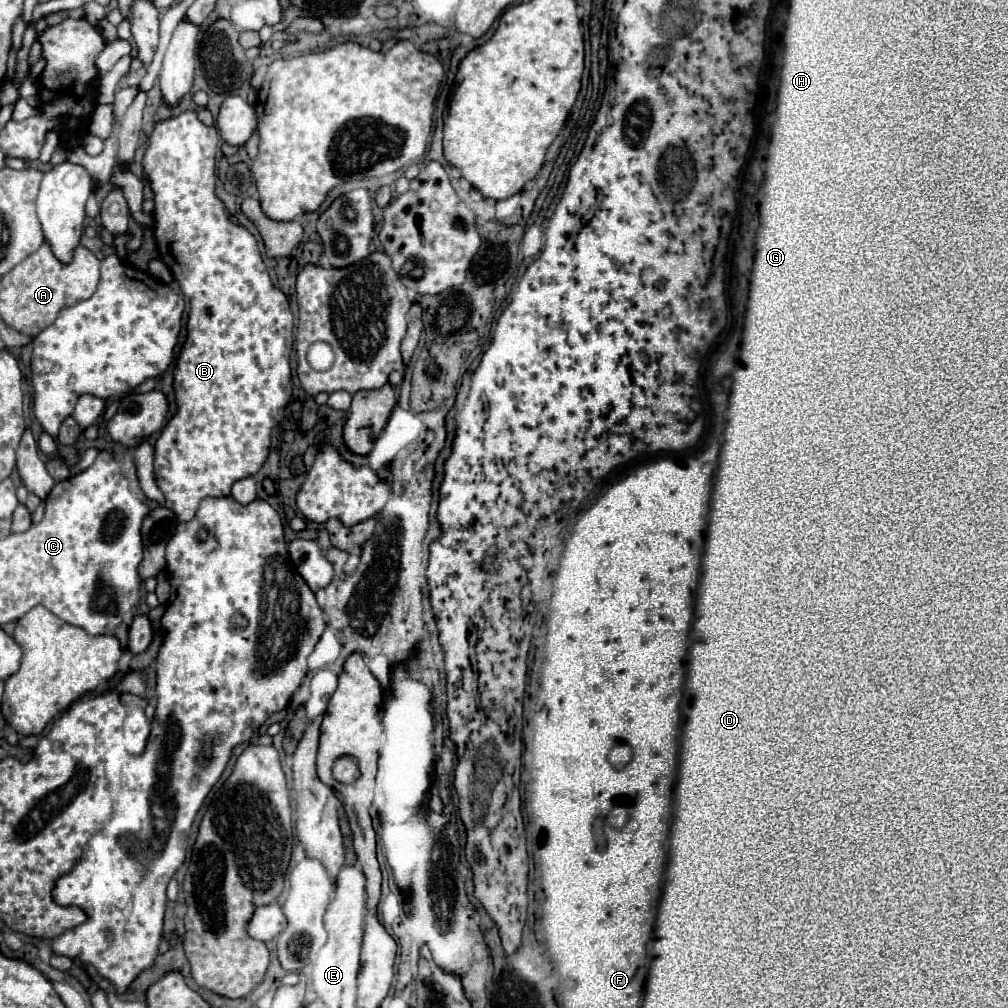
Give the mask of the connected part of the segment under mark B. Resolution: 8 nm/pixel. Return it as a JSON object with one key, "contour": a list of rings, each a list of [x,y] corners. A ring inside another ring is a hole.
{"contour":[[[183,112],[181,116],[173,118],[173,120],[165,120],[155,124],[155,130],[149,138],[149,146],[145,150],[145,158],[143,158],[143,170],[145,176],[149,176],[151,180],[151,188],[155,192],[155,210],[153,210],[153,218],[155,218],[155,238],[157,238],[157,248],[159,248],[159,256],[161,260],[171,268],[175,280],[181,286],[181,292],[189,298],[189,318],[187,318],[187,342],[183,346],[183,354],[179,354],[177,360],[177,368],[175,368],[175,398],[179,404],[177,414],[167,422],[167,426],[163,428],[157,444],[155,444],[155,480],[159,490],[165,494],[165,506],[169,506],[179,520],[187,522],[195,516],[197,506],[203,498],[207,496],[229,496],[231,486],[235,480],[253,476],[263,462],[267,460],[269,454],[269,438],[273,428],[280,424],[285,414],[285,406],[292,398],[292,379],[291,366],[289,366],[289,358],[293,351],[293,316],[291,316],[290,305],[285,294],[281,290],[277,290],[271,284],[271,278],[265,270],[265,264],[261,260],[259,254],[259,246],[257,240],[241,226],[233,224],[227,214],[225,214],[225,206],[223,202],[215,196],[215,156],[217,150],[221,146],[221,136],[217,132],[217,128],[213,126],[205,126],[197,120],[195,112]]]}

